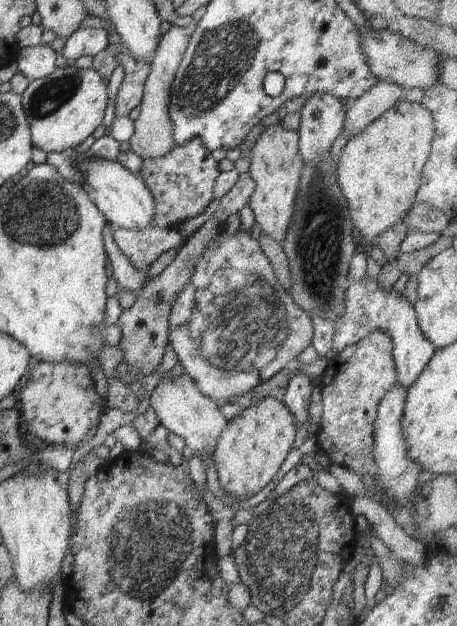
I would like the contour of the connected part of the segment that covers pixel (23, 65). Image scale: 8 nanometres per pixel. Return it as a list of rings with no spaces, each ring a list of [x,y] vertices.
[[[41,44],[22,48],[16,63],[19,72],[33,82],[51,75],[57,68],[56,59],[56,52]]]

